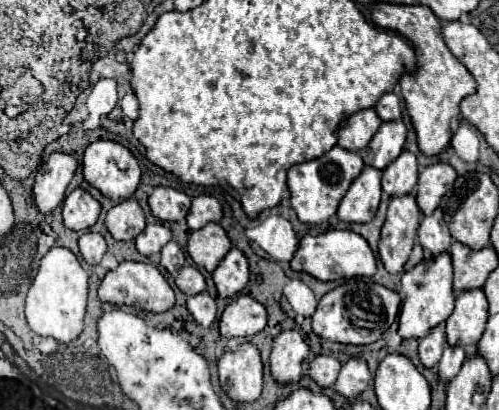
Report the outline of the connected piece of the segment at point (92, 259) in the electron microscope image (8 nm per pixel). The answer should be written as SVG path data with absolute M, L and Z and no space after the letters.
M86 231L80 237L78 247L80 247L80 255L90 265L98 265L102 261L102 255L106 253L106 241L104 241L104 237L100 233L92 233L92 231Z

